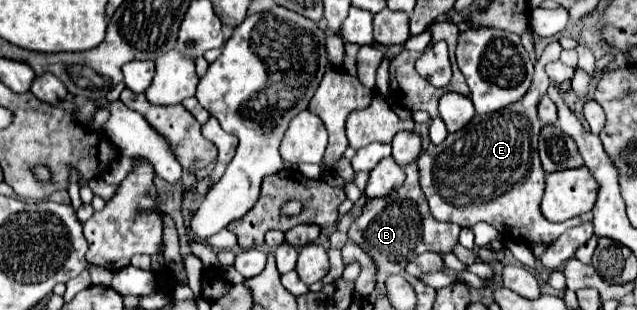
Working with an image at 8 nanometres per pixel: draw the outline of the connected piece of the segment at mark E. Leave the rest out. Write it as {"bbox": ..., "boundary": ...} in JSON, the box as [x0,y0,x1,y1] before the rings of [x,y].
{"bbox":[418,43,593,243],"boundary":[[[550,43],[544,49],[524,99],[492,115],[474,115],[464,129],[448,135],[442,145],[430,145],[418,157],[420,185],[434,219],[456,223],[460,227],[472,227],[478,221],[484,221],[490,223],[504,239],[516,239],[522,243],[528,243],[530,239],[552,243],[566,229],[593,220],[593,214],[586,213],[572,221],[550,223],[540,211],[544,169],[538,157],[538,135],[542,125],[538,121],[536,107],[542,95],[546,95],[550,83],[544,73],[544,65],[559,60],[561,53],[560,43]]]}

